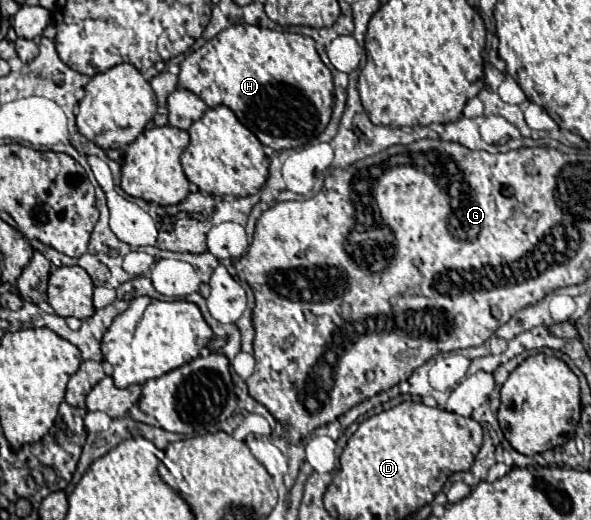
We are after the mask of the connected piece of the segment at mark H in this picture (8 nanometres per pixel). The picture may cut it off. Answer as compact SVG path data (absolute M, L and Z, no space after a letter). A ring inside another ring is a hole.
M231 25L201 49L193 51L181 63L179 85L199 95L209 107L225 105L255 137L275 149L297 149L315 141L331 119L333 107L333 75L315 51L311 37L288 31L271 31L257 25Z

